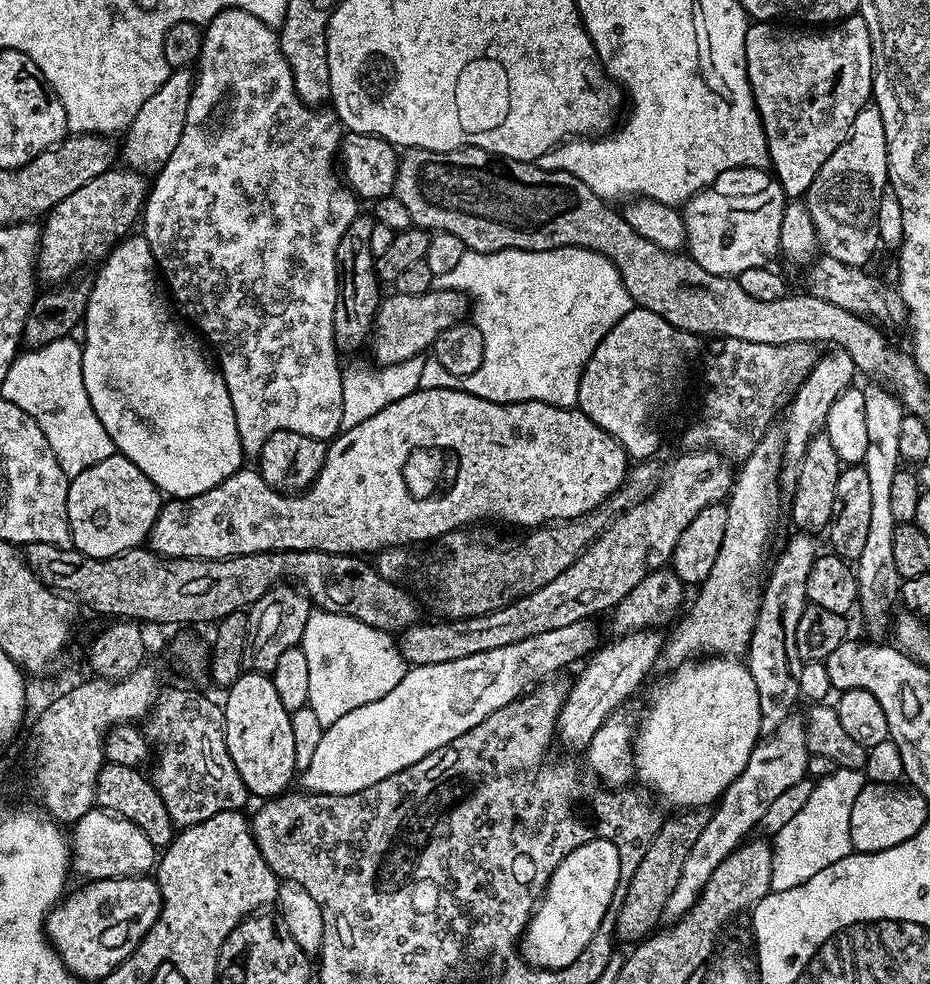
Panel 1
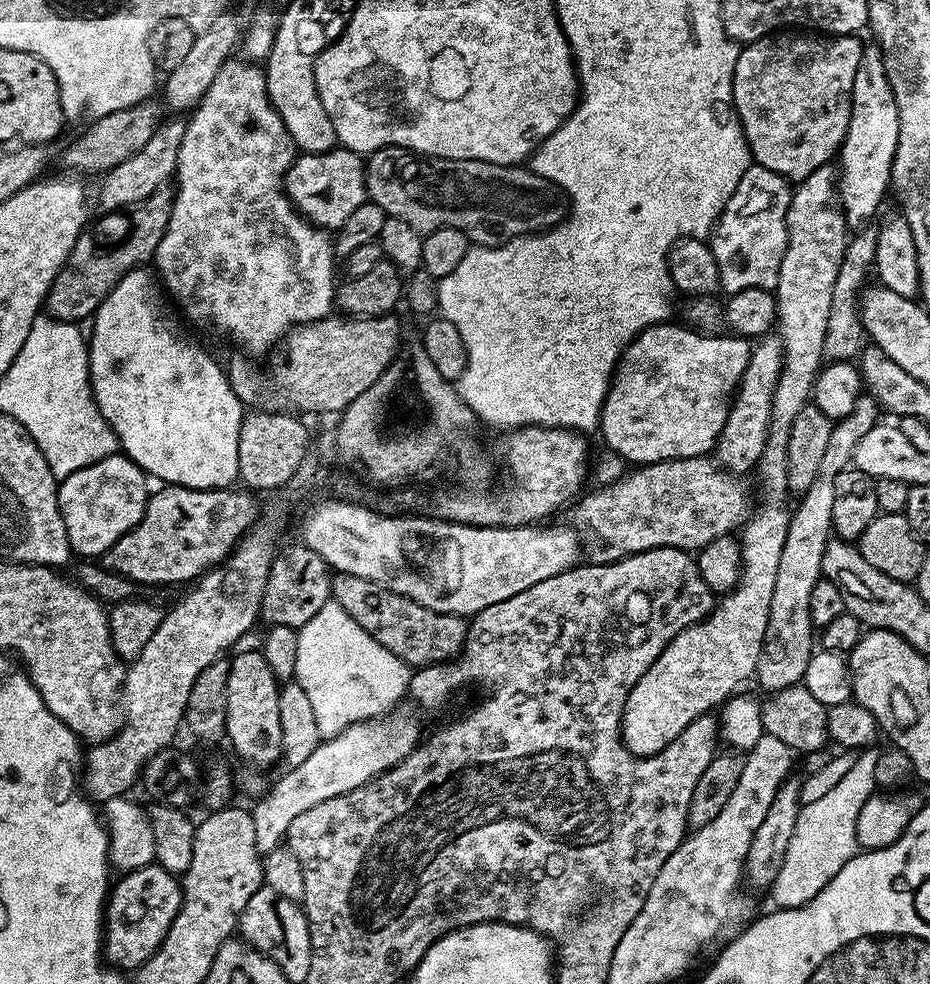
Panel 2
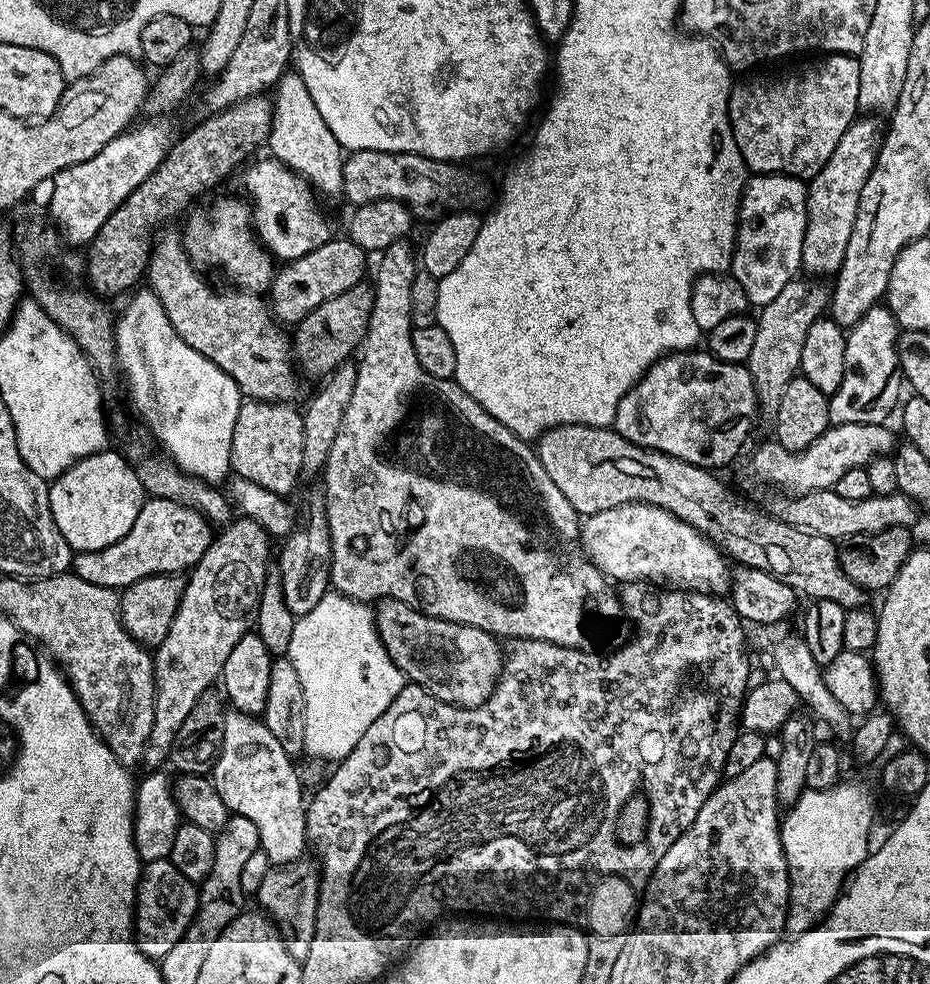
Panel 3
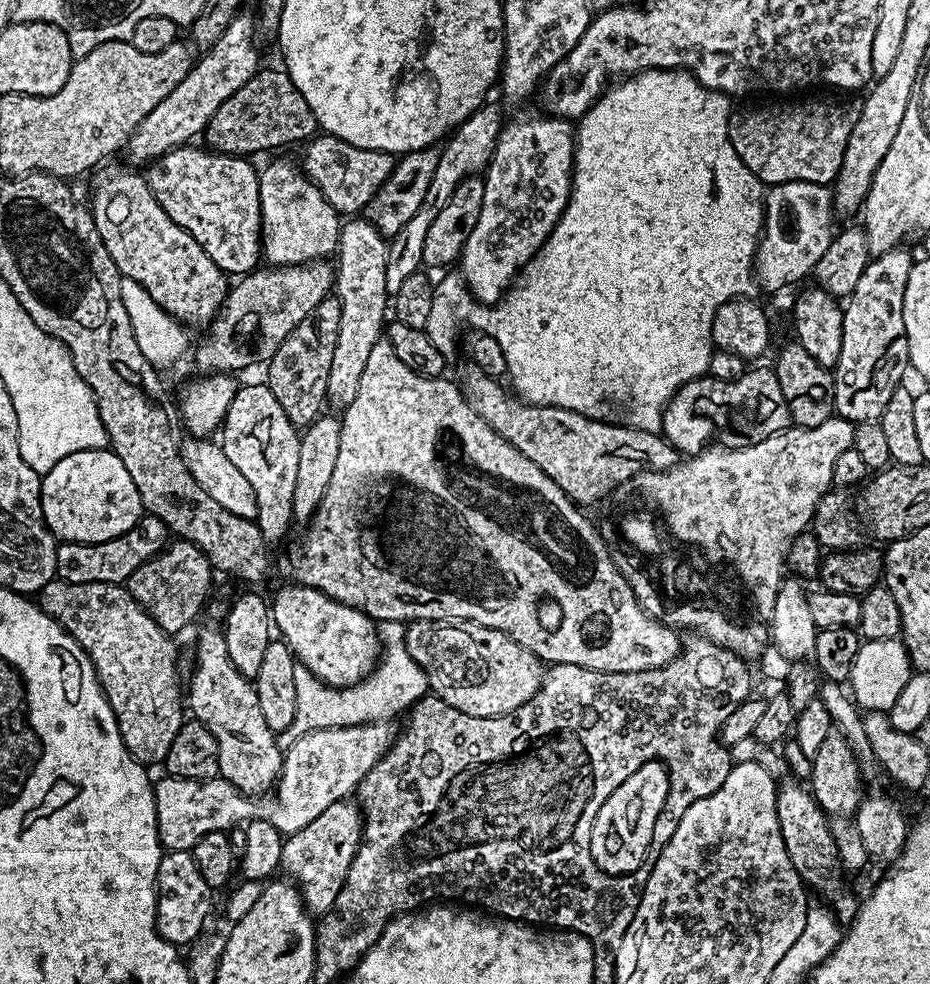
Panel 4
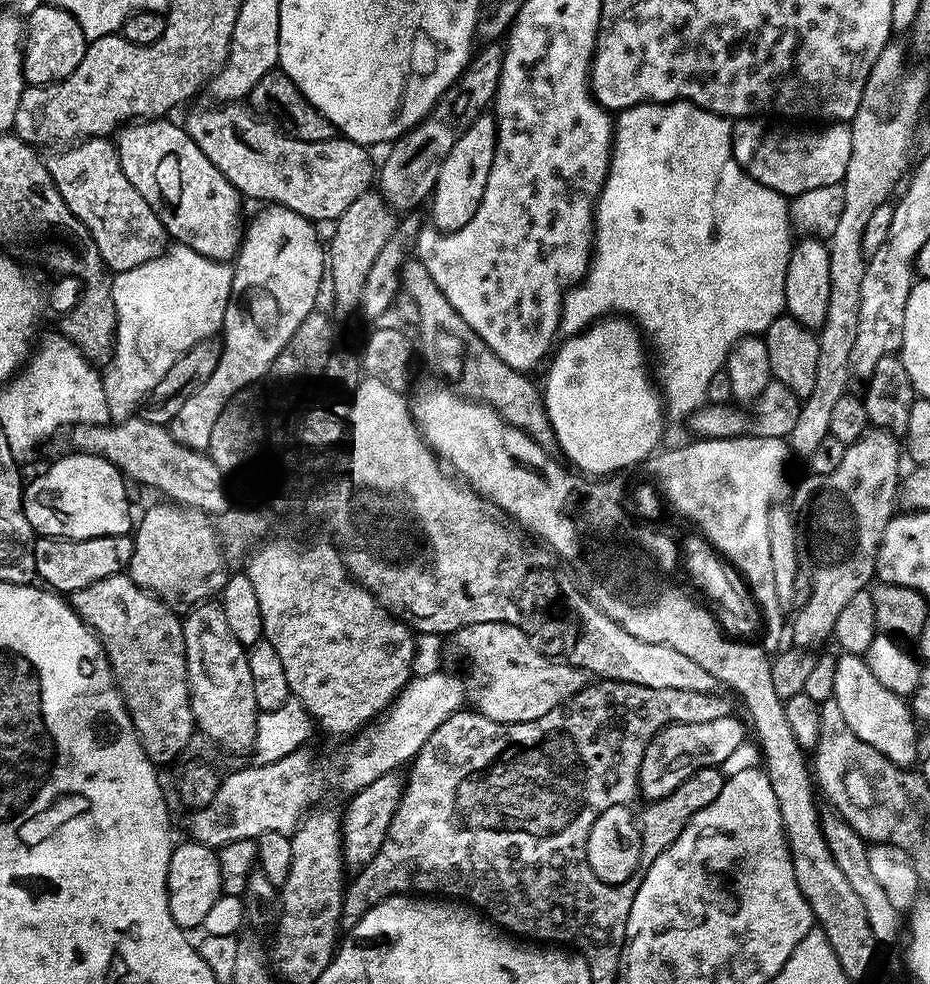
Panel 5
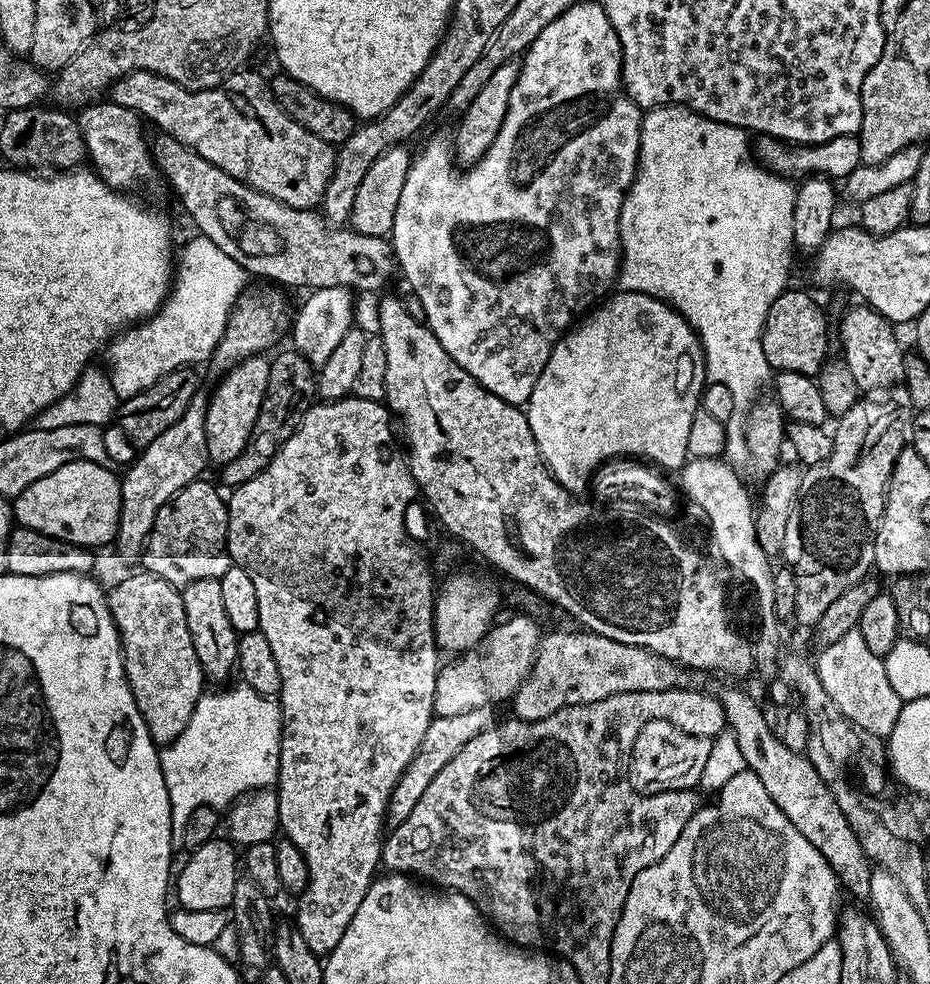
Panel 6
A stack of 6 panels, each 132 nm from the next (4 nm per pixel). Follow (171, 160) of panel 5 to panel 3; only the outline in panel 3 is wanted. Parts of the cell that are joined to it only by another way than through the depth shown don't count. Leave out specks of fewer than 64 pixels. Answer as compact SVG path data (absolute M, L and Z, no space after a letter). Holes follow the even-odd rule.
M265 158L257 164L249 163L243 169L244 172L244 188L248 191L247 199L250 201L251 207L254 209L254 227L256 235L261 244L272 253L277 261L287 262L302 258L302 254L310 254L310 250L318 250L318 246L322 246L327 240L333 239L332 224L326 217L320 213L320 208L316 205L318 201L317 193L311 184L296 173L289 170L280 160Z

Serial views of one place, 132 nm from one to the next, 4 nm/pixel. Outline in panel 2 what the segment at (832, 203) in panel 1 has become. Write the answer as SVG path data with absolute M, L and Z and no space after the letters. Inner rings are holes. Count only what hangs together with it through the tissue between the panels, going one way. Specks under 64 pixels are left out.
M865 47L858 74L854 74L852 113L846 138L838 153L838 207L852 226L864 226L880 208L892 183L892 159L898 146L898 106L886 78L879 48Z

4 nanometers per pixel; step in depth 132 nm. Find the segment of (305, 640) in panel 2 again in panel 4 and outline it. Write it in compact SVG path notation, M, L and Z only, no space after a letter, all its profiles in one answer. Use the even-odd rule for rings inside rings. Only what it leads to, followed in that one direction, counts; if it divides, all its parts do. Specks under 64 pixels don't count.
M381 620L376 625L376 637L382 649L380 659L370 675L351 684L349 688L331 688L322 683L310 670L297 667L294 682L298 686L298 710L294 714L294 722L282 733L278 740L287 746L300 736L319 728L345 728L359 724L374 724L377 720L391 721L392 716L407 713L412 705L418 703L423 696L429 695L430 689L426 674L414 658L406 650L404 637L405 625L399 620Z

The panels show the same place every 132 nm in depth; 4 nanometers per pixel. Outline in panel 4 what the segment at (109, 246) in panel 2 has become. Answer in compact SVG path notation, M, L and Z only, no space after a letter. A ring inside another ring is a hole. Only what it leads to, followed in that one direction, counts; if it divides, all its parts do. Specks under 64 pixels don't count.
M261 67L246 86L230 94L230 98L218 106L214 118L210 118L202 133L203 143L211 151L252 158L255 152L268 152L287 144L303 145L317 135L318 125L306 98L302 98L288 73L276 68Z

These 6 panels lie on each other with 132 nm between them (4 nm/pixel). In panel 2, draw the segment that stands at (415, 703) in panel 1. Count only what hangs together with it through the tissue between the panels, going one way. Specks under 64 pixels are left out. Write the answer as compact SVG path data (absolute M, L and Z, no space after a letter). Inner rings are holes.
M388 714L383 718L363 720L360 724L351 724L338 735L325 739L299 766L288 768L285 776L271 788L250 811L254 822L254 842L256 850L267 854L281 847L288 835L290 822L302 814L302 810L310 810L318 806L318 802L326 802L330 798L338 798L338 794L346 794L363 784L369 784L376 777L388 772L403 760L421 743L420 728L412 716L396 716Z

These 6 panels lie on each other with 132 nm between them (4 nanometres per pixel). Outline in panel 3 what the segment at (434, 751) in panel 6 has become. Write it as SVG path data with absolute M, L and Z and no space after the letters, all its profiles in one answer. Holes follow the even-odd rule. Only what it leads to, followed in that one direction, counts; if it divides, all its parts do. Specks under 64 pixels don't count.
M301 858L269 867L266 878L262 878L262 886L254 894L259 907L265 916L275 924L280 932L286 950L295 960L304 961L310 954L310 942L314 942L314 926L318 914L318 890L320 889L320 869L315 859Z

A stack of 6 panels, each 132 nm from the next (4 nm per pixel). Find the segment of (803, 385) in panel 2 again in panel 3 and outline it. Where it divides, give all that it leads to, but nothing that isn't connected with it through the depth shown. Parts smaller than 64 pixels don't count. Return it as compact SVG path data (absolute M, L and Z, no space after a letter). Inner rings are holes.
M857 118L838 138L834 154L826 158L826 166L807 181L808 221L806 238L802 242L802 268L816 278L828 278L839 272L846 258L846 245L854 231L854 218L858 214L858 198L862 198L862 186L876 165L882 143L882 124L876 118Z

